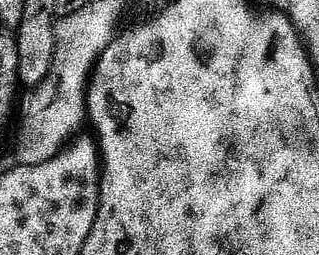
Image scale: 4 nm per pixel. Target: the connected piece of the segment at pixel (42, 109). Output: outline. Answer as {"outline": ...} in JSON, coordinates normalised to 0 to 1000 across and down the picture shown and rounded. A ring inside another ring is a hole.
{"outline":[[[313,173],[313,188],[301,188],[301,204],[276,204],[276,220],[263,220],[251,188],[226,188],[226,204],[201,204],[201,188],[188,188],[188,220],[166,204],[163,255],[144,298],[56,408],[63,522],[50,533],[53,647],[129,643],[176,612],[188,580],[251,510],[245,502],[266,486],[282,302],[329,196],[332,176]]]}

